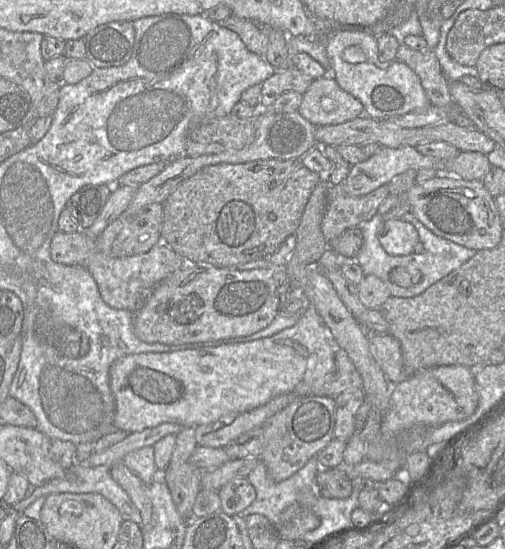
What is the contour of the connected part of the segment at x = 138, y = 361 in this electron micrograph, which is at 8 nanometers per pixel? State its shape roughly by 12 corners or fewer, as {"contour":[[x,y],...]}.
{"contour":[[312,304],[250,342],[127,355],[115,427],[237,416],[334,372]]}

